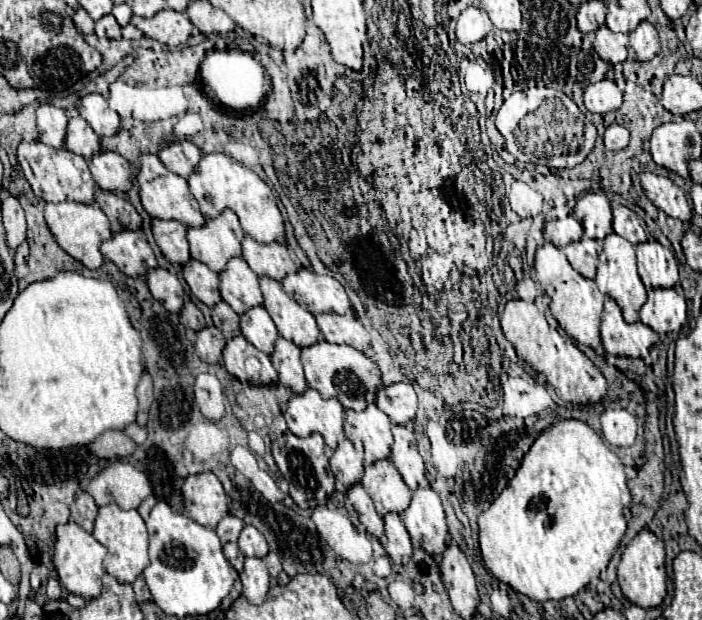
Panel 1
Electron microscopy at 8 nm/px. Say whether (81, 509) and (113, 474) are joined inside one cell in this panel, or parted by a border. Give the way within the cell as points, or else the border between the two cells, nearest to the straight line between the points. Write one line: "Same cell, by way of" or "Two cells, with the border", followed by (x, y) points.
Two cells, with the border (83, 488), (94, 498), (94, 501), (96, 502), (96, 505), (99, 508)

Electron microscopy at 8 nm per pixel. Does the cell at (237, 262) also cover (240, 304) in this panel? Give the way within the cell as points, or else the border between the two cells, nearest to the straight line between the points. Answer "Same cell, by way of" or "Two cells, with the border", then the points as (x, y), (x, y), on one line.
Same cell, by way of (226, 295)

